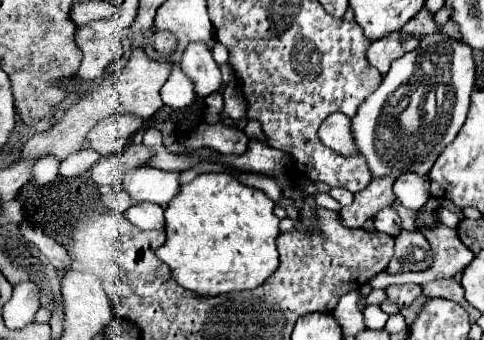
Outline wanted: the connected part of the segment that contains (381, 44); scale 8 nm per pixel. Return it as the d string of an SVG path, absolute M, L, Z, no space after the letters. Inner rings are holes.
M393 31L387 37L371 41L366 54L367 59L373 67L379 69L381 75L385 75L391 63L407 51L413 51L421 43L421 39L421 35L401 35L399 31Z

